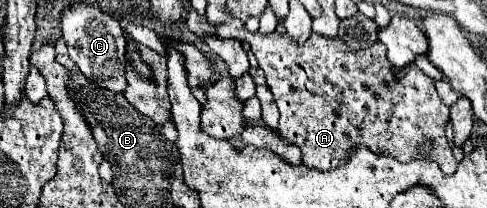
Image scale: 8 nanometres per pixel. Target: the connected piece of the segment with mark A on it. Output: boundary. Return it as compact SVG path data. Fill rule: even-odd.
M247 33L245 41L251 45L259 67L265 71L267 87L271 89L281 111L277 133L285 141L291 141L301 149L303 165L329 171L345 163L345 155L349 149L365 145L371 147L371 151L375 153L385 153L399 161L411 161L417 157L437 161L441 171L447 175L457 171L459 163L453 157L451 145L445 135L445 127L449 123L449 107L439 99L435 91L435 81L429 79L415 63L403 69L393 67L387 59L387 49L383 47L383 43L375 43L365 51L353 51L339 37L327 39L317 33L313 33L305 45L297 45L287 33L279 37L273 37L273 33L261 37L257 35L261 33ZM425 143L431 145L431 153L427 155L419 153L419 147Z

